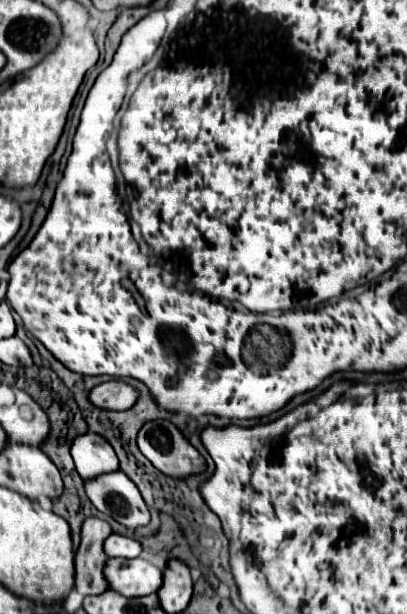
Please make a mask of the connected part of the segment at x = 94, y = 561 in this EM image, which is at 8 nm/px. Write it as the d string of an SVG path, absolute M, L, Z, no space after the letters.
M87 518L81 526L81 544L75 556L75 590L83 596L99 594L107 590L103 576L103 564L107 554L103 552L103 540L111 534L111 526L99 518Z

